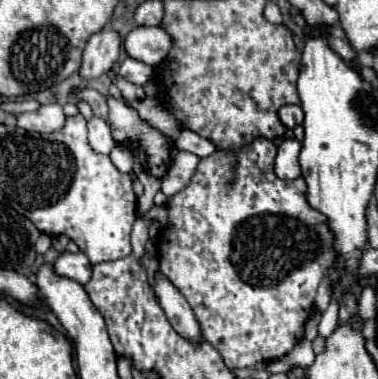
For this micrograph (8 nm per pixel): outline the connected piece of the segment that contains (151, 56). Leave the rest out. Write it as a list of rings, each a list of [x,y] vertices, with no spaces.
[[[139,26],[133,28],[125,40],[123,40],[123,48],[125,52],[145,64],[159,64],[169,48],[171,48],[171,38],[165,30],[161,28],[147,28],[147,26]]]

